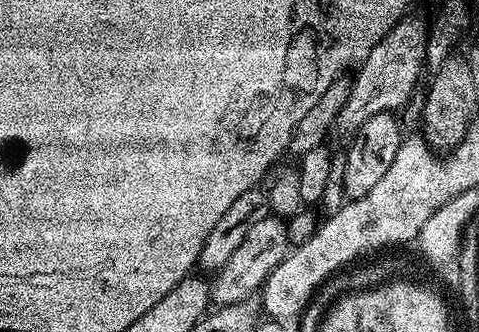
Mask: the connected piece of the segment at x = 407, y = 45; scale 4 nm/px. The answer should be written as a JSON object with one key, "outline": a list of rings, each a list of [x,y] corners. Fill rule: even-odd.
{"outline":[[[411,17],[393,28],[379,44],[368,53],[366,59],[358,64],[354,72],[355,79],[350,80],[351,88],[345,105],[337,113],[333,127],[336,132],[354,136],[365,121],[379,113],[398,112],[398,107],[411,95],[419,73],[425,69],[425,49],[427,48],[427,31],[419,23],[414,23]]]}

